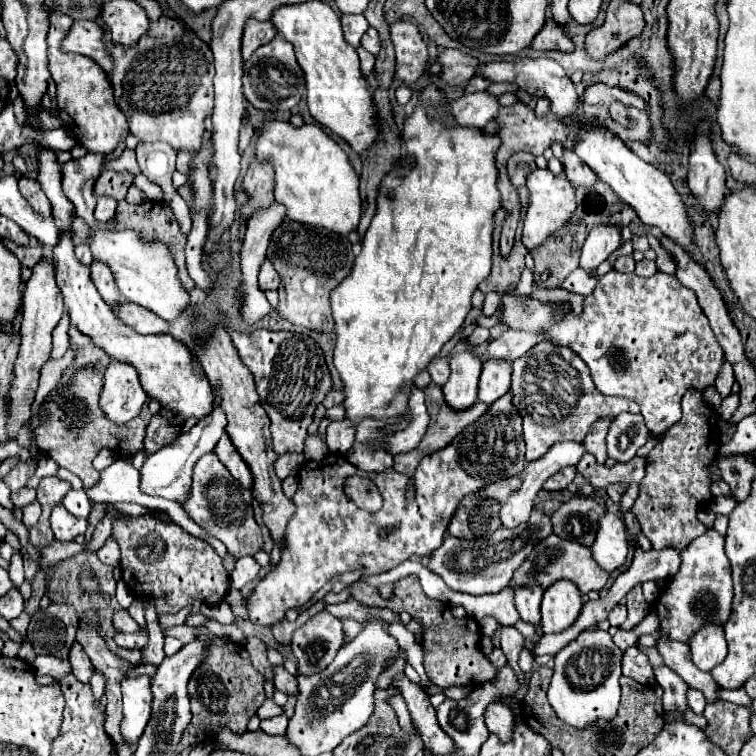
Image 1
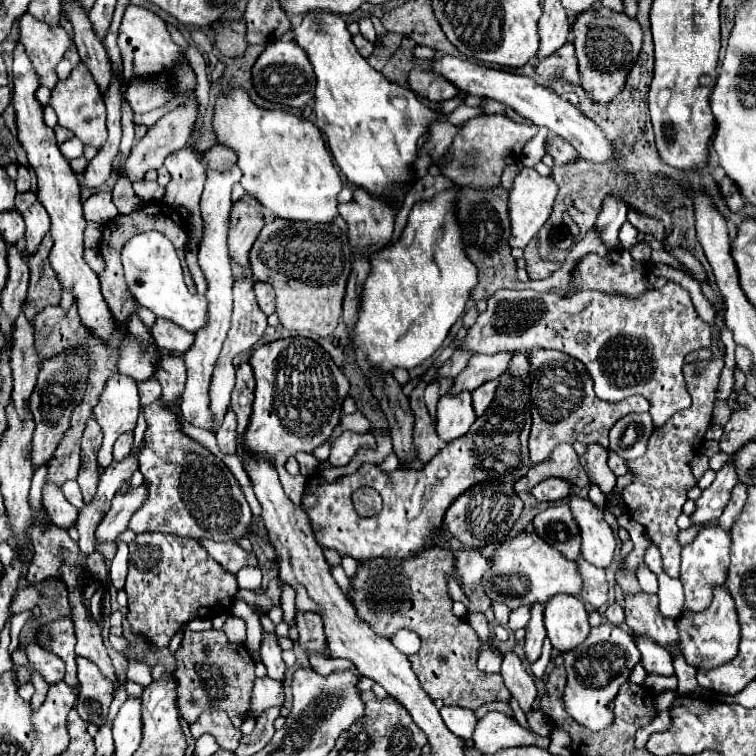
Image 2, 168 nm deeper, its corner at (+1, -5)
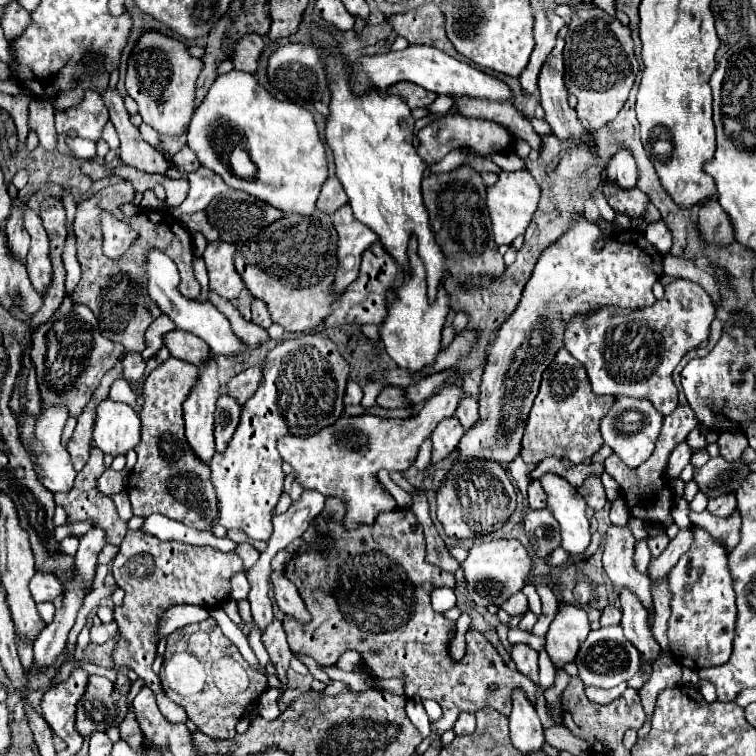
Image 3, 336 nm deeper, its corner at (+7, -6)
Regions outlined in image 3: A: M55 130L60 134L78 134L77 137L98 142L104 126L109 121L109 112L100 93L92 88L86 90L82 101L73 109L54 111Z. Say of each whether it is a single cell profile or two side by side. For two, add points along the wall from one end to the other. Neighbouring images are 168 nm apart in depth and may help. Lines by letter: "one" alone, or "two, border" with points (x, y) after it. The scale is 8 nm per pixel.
A: one

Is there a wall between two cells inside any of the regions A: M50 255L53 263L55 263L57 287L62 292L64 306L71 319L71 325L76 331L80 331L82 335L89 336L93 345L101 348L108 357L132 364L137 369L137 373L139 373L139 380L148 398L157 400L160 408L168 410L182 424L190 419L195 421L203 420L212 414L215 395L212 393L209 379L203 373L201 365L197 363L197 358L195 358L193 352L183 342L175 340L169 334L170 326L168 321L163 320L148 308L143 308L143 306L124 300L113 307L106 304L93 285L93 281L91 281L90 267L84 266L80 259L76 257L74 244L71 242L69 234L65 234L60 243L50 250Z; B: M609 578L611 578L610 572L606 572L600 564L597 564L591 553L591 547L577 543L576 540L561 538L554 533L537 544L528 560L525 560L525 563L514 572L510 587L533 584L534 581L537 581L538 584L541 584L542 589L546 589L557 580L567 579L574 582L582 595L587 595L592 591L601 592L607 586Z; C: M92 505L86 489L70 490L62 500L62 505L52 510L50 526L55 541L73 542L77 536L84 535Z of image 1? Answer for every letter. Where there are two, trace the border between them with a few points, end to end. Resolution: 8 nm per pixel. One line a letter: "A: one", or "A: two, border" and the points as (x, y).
A: two, border (112, 307), (112, 313), (138, 333), (168, 333)
B: one
C: two, border (62, 505), (73, 515), (85, 519)

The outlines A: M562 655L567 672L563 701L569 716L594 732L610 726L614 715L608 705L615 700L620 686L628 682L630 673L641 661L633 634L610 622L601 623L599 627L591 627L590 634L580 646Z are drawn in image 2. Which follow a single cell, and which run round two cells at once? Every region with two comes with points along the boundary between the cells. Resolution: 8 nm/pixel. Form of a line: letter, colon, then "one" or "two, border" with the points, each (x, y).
A: one

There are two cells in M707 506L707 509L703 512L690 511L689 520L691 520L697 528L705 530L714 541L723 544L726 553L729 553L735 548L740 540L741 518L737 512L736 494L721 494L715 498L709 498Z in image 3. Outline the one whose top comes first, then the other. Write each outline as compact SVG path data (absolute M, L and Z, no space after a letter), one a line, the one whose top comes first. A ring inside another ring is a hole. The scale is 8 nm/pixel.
M721 494L715 498L709 498L707 506L708 512L714 514L714 516L727 518L734 515L734 511L737 511L736 494Z
M707 509L703 512L690 511L689 520L697 528L705 530L714 541L723 544L726 553L732 551L740 540L741 518L737 511L727 518L716 517Z

